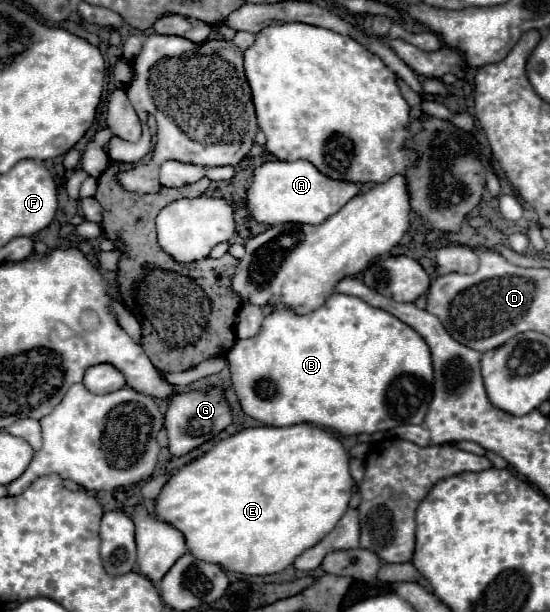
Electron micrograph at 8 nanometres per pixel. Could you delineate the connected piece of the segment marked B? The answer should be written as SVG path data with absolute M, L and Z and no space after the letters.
M331 294L323 306L319 306L317 310L309 312L309 314L297 314L291 308L279 308L273 310L269 316L265 316L261 330L257 332L257 336L247 338L247 340L235 340L233 348L227 352L227 360L229 360L229 368L231 368L231 380L233 380L233 388L235 394L241 402L241 408L247 416L255 418L257 422L265 424L265 426L293 426L293 424L301 424L301 422L309 422L309 424L317 424L321 428L333 430L337 434L371 434L377 430L391 430L395 426L401 424L409 424L413 422L413 406L415 406L415 424L423 422L425 418L425 410L433 398L433 366L431 366L431 354L429 354L429 346L425 346L425 340L411 328L405 326L405 322L401 322L399 318L395 318L393 314L381 310L381 308L373 308L367 302L353 298L353 296L345 296L345 294Z

